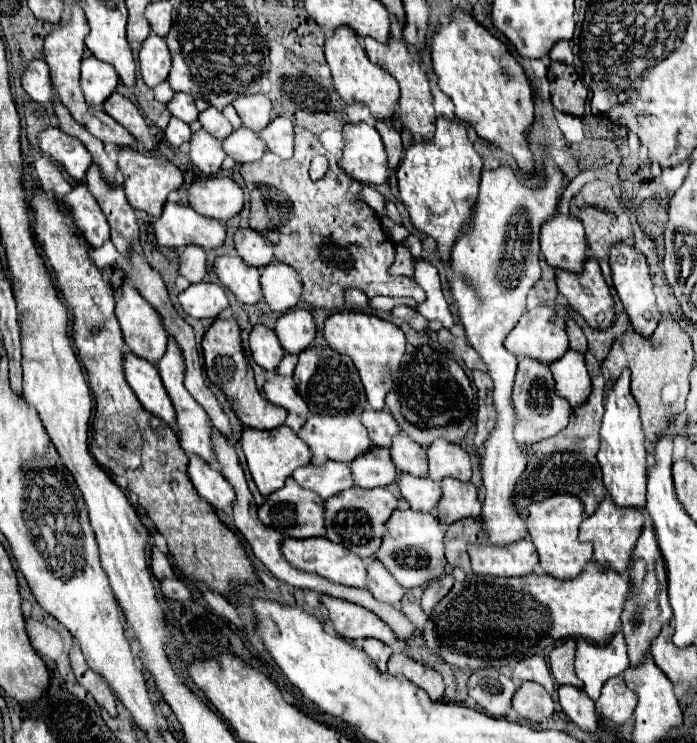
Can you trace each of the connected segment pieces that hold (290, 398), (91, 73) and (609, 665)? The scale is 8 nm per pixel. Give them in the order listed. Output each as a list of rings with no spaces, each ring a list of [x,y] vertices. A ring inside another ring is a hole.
[[[275,374],[271,380],[267,380],[263,384],[263,396],[277,404],[277,406],[283,406],[285,410],[289,412],[295,412],[299,416],[305,416],[309,412],[305,400],[297,394],[297,388],[295,388],[295,382],[291,376],[279,376]]]
[[[89,56],[81,64],[81,88],[89,106],[101,106],[115,90],[119,76],[113,66]]]
[[[623,634],[611,638],[607,648],[597,648],[597,644],[577,640],[575,646],[575,674],[585,684],[585,692],[591,700],[597,700],[601,694],[601,686],[613,678],[623,674],[629,668],[627,644]]]

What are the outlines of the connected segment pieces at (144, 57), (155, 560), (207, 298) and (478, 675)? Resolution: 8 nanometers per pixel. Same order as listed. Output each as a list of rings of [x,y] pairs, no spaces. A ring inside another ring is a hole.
[[[151,32],[149,38],[141,44],[139,62],[143,82],[149,88],[155,88],[159,82],[163,82],[171,70],[171,52],[167,48],[165,38]]]
[[[155,546],[150,549],[150,567],[152,574],[155,574],[155,578],[159,578],[159,580],[175,578],[175,570],[168,557]]]
[[[197,282],[179,294],[179,304],[193,318],[215,320],[229,306],[229,300],[221,284]]]
[[[481,668],[475,670],[467,680],[467,690],[483,712],[493,718],[505,718],[511,710],[511,698],[517,684],[503,676],[497,668]]]

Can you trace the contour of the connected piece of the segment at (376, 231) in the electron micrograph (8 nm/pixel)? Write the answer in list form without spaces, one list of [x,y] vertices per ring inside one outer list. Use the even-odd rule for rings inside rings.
[[[303,130],[295,134],[295,154],[291,160],[281,160],[273,152],[265,152],[263,158],[255,162],[241,164],[239,174],[245,180],[245,186],[251,194],[251,214],[249,226],[263,234],[275,248],[275,258],[283,264],[289,264],[297,270],[297,276],[305,288],[305,302],[317,308],[343,308],[343,290],[345,288],[359,288],[369,298],[383,294],[383,296],[405,296],[417,300],[421,304],[425,300],[425,292],[419,288],[417,282],[409,278],[391,278],[387,268],[393,264],[393,240],[389,240],[381,228],[379,216],[359,198],[361,184],[351,180],[337,164],[335,156],[331,156],[317,136]],[[323,154],[329,160],[329,168],[325,176],[313,182],[307,174],[309,162],[313,156]]]

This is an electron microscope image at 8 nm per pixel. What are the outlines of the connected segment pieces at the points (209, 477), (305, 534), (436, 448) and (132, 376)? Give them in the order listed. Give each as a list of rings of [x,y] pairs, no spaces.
[[[191,456],[189,458],[189,478],[195,490],[199,492],[199,496],[205,498],[213,508],[229,510],[229,506],[235,500],[235,492],[219,470],[215,470],[205,460],[199,460],[199,456]]]
[[[293,478],[285,480],[281,490],[275,490],[265,502],[259,506],[259,518],[263,524],[273,526],[283,536],[289,538],[311,538],[311,536],[325,536],[325,520],[323,520],[323,500],[305,488],[301,488]]]
[[[435,440],[427,448],[429,478],[443,480],[447,476],[467,482],[471,478],[471,456],[459,446],[447,440]]]
[[[127,352],[125,362],[123,362],[123,372],[125,372],[127,384],[131,386],[131,390],[143,404],[143,408],[159,416],[161,420],[165,420],[171,428],[175,428],[173,404],[161,384],[161,376],[155,364],[135,356],[133,352]]]

